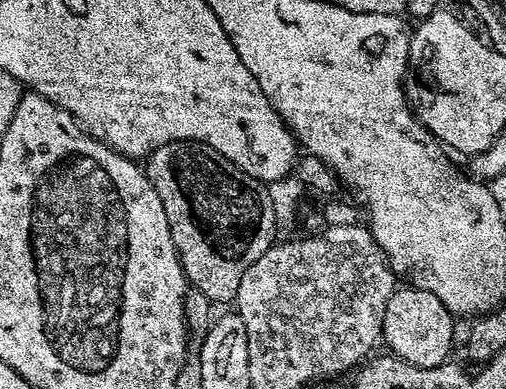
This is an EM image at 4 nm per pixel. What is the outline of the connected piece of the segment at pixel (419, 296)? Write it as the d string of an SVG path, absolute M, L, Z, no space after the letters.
M416 286L394 287L391 298L387 298L387 310L383 310L383 344L400 360L411 362L411 366L430 368L446 363L453 348L453 313L427 290Z

